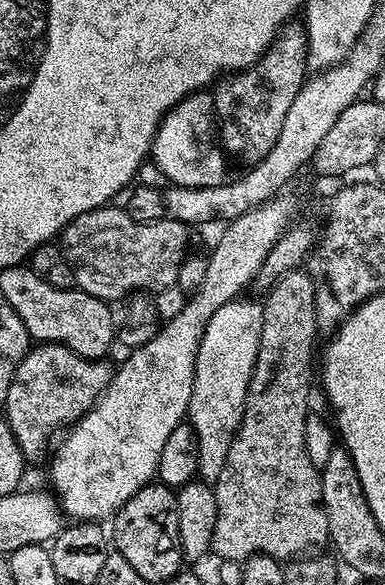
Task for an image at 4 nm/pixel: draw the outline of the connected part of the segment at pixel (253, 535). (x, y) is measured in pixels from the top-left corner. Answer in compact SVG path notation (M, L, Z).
M293 271L278 278L267 293L268 298L262 301L262 337L245 397L244 417L221 477L214 484L218 519L212 553L237 563L257 553L284 563L329 544L320 469L306 455L308 384L314 381L312 344L318 334L316 288L307 272Z

